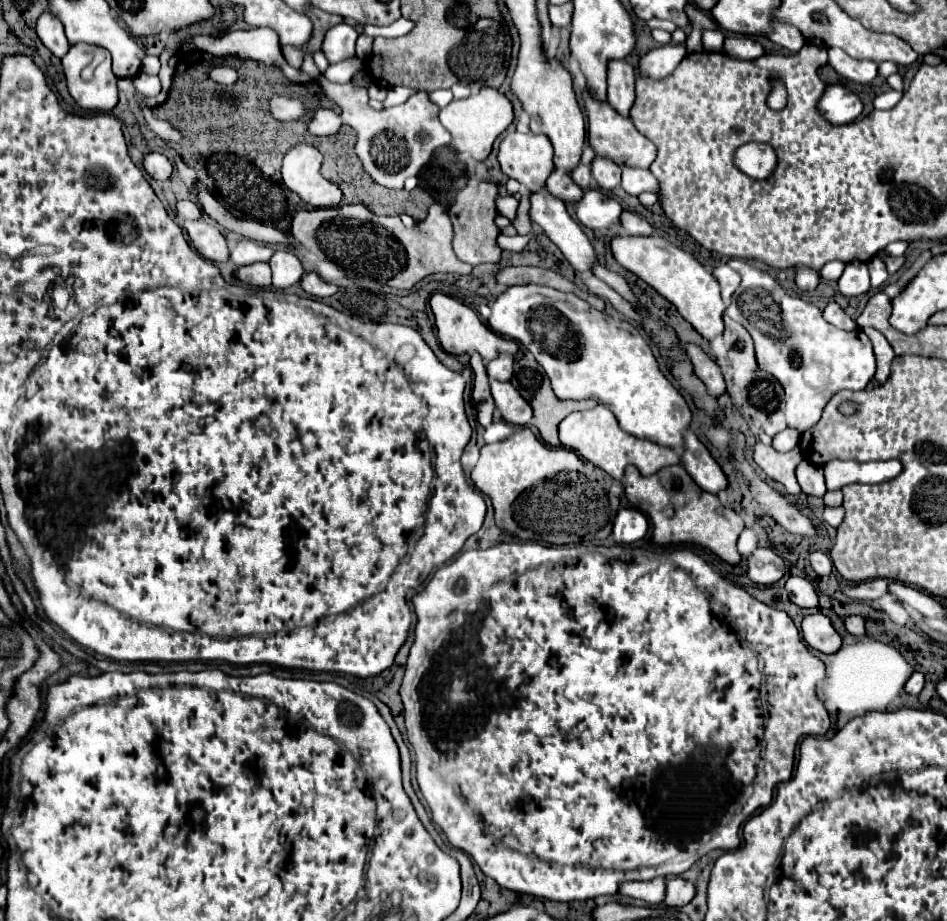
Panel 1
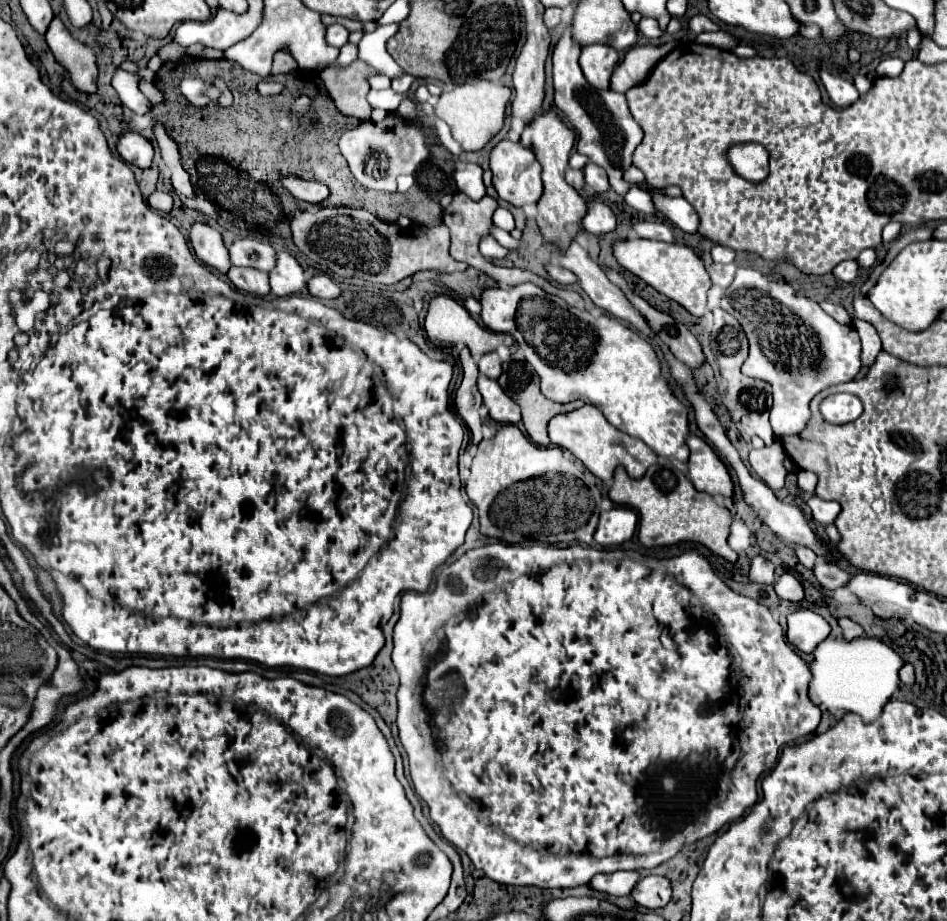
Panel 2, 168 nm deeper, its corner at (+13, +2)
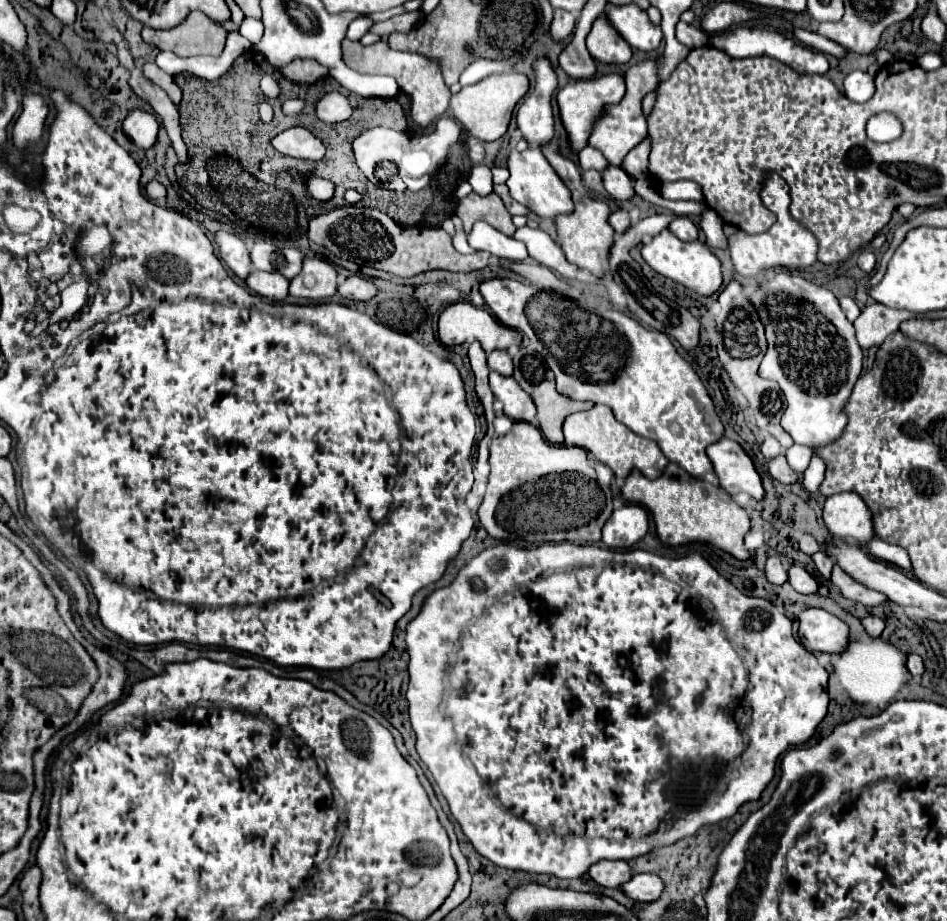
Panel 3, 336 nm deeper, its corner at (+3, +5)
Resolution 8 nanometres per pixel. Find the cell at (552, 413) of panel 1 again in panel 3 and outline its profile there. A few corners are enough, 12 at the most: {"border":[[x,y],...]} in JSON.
{"border":[[523,352],[513,356],[517,384],[537,406],[545,438],[563,444],[563,420],[591,402],[555,390],[549,366]]}

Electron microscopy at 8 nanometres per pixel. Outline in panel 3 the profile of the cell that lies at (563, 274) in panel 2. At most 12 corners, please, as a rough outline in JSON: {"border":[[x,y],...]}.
{"border":[[517,228],[539,264],[573,280],[577,266],[569,264],[561,246],[543,230]]}

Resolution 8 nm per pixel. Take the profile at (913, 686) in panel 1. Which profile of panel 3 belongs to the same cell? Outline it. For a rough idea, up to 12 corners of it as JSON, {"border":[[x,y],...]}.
{"border":[[907,656],[907,670],[913,676],[923,674],[921,656]]}

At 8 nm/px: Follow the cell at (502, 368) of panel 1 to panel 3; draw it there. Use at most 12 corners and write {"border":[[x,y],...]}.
{"border":[[507,350],[487,354],[487,366],[503,376],[513,374],[513,362]]}

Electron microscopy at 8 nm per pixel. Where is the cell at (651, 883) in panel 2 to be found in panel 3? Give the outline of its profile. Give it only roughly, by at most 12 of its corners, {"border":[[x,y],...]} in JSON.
{"border":[[633,874],[619,890],[637,902],[653,902],[663,884],[653,874]]}

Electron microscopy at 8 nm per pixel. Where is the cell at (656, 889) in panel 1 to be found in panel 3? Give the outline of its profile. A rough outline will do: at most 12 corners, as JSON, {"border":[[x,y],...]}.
{"border":[[601,860],[589,876],[601,886],[619,888],[633,876],[625,860]]}

